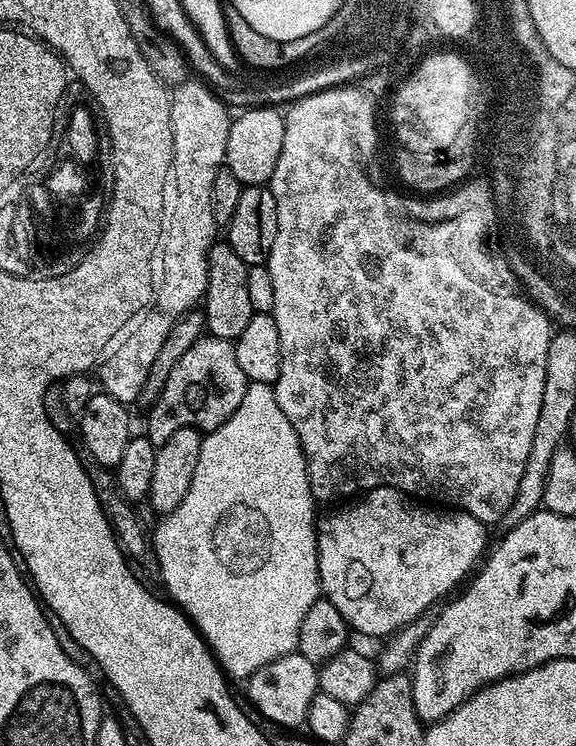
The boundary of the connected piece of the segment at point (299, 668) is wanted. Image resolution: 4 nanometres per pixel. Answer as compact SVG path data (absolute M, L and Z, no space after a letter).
M295 651L278 657L274 662L262 666L252 676L247 677L248 700L257 708L260 716L270 718L274 726L284 730L296 730L305 723L310 710L310 702L320 687L317 665L310 662L301 652Z

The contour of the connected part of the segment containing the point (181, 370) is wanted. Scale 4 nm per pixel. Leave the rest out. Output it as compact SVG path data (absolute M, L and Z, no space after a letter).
M211 334L201 336L186 354L182 354L182 358L178 358L174 370L170 370L170 378L166 378L156 401L147 409L149 442L157 446L164 444L174 430L183 428L199 428L205 433L214 431L234 414L234 410L238 410L238 406L242 406L249 383L246 374L242 374L242 366L238 366L233 341Z

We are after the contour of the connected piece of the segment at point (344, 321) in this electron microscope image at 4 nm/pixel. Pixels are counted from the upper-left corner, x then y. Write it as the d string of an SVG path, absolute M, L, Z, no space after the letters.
M337 86L337 87L335 87L335 88L326 88L326 89L324 89L324 91L323 91L323 92L314 92L314 93L312 93L312 95L310 95L310 96L301 96L301 97L300 97L300 98L299 98L299 99L297 99L297 100L296 100L296 101L295 101L295 103L293 103L293 104L292 104L292 105L291 105L291 107L289 107L289 108L292 108L292 107L293 107L293 108L292 108L292 109L290 109L290 110L289 110L289 112L287 112L287 111L285 111L285 112L284 112L284 113L283 113L283 118L284 118L284 137L283 137L283 138L282 138L282 154L278 154L278 166L274 166L274 174L273 174L273 175L272 175L272 178L271 178L271 181L270 181L270 187L271 187L271 189L272 189L272 193L273 193L273 194L274 194L274 202L278 202L278 234L277 234L277 235L276 235L276 236L275 236L275 238L274 238L274 250L270 250L270 258L269 258L269 259L268 259L268 262L267 262L267 266L268 266L268 269L269 269L269 270L270 270L270 278L271 278L271 280L272 280L272 281L274 281L274 306L273 306L273 307L272 307L272 311L271 311L271 313L270 313L270 314L271 314L271 316L272 316L272 317L273 317L273 318L274 318L274 322L275 322L275 323L276 323L276 325L277 325L277 326L278 326L278 338L279 338L279 339L280 339L280 340L281 340L281 342L282 342L282 366L281 366L281 367L280 367L280 373L279 373L279 374L278 374L278 378L277 378L277 379L276 379L276 383L275 383L275 385L274 385L274 387L275 387L275 389L276 389L276 401L277 401L277 402L278 402L278 406L282 406L282 414L286 414L286 418L290 418L290 426L294 426L294 434L298 434L298 442L299 442L299 443L300 443L300 445L301 445L301 446L302 446L302 450L303 450L303 451L304 451L304 457L305 457L305 458L306 458L306 470L307 470L307 471L308 471L308 477L309 477L309 478L310 478L310 490L311 490L311 491L312 491L312 495L313 495L313 496L315 496L315 497L316 497L316 499L317 499L317 501L320 501L320 502L324 502L324 500L340 500L340 499L342 499L342 498L343 498L343 496L348 496L348 497L347 497L347 498L352 498L352 497L355 497L355 496L356 496L356 495L357 495L357 494L363 494L363 493L365 493L365 492L368 492L368 491L369 491L369 490L371 490L371 488L386 488L386 487L389 487L389 488L396 488L396 489L397 489L397 490L398 490L398 491L399 491L399 492L402 492L402 493L405 493L405 494L407 494L407 495L409 495L409 496L411 496L411 497L413 497L413 498L423 498L423 499L424 499L424 500L425 500L425 501L428 501L428 502L435 502L435 503L436 503L436 504L437 504L437 505L440 505L440 506L451 506L451 507L452 507L452 508L453 508L453 509L456 509L456 510L459 510L459 511L462 511L462 512L465 512L465 513L466 513L466 514L470 514L470 515L471 515L471 516L473 516L473 517L474 517L474 518L478 518L478 519L479 519L479 520L480 520L480 521L481 521L481 522L483 522L483 524L484 524L484 525L486 525L486 526L492 526L492 524L497 524L497 525L499 525L499 524L500 524L500 523L501 523L501 521L503 521L503 519L504 519L504 515L505 515L505 514L506 514L506 510L510 510L510 502L514 502L514 494L518 494L518 482L522 482L522 470L526 470L526 458L530 458L530 442L534 442L534 426L535 426L535 425L536 425L536 424L537 424L537 423L538 423L538 410L539 410L539 408L541 408L541 407L542 407L542 389L543 389L543 388L544 388L544 387L545 387L545 386L546 386L546 350L550 350L550 342L551 342L551 341L552 341L552 338L553 338L553 335L554 335L554 324L553 324L553 321L552 321L552 320L551 320L551 319L549 319L549 320L548 320L548 321L546 321L546 322L545 322L545 324L512 324L512 322L504 322L504 308L499 308L499 307L498 307L498 297L496 297L496 296L492 296L492 292L484 292L484 288L480 288L480 284L472 284L472 280L468 280L468 276L464 276L464 272L460 272L460 268L456 268L456 264L452 264L452 256L448 256L448 254L447 254L447 253L448 253L448 246L447 246L447 244L446 244L446 243L448 243L448 239L447 239L447 238L445 238L445 237L444 237L444 236L441 236L441 235L439 235L439 233L438 233L438 231L437 231L437 230L435 230L435 228L429 228L429 229L428 229L428 228L424 228L424 229L422 229L422 228L417 228L417 227L414 227L414 226L413 226L413 225L410 225L410 224L409 224L409 222L407 222L407 221L406 221L406 220L402 220L402 219L399 219L399 218L397 218L397 217L396 217L396 215L393 215L393 212L390 212L390 211L389 211L389 210L388 210L388 205L387 205L387 204L385 204L385 201L384 201L384 198L383 198L383 196L381 196L381 194L380 194L380 192L376 192L376 189L374 189L374 188L371 188L371 185L368 185L368 181L366 181L366 180L365 180L365 178L363 178L363 175L362 175L362 173L361 173L361 172L360 172L360 168L359 168L359 165L358 165L358 164L359 164L359 163L361 163L361 162L362 162L362 161L364 161L364 159L365 159L365 158L371 158L371 157L372 157L372 156L373 156L373 154L374 154L374 144L375 144L375 143L376 143L376 136L377 136L377 133L378 133L378 125L377 125L377 126L376 126L376 104L375 104L375 103L376 103L376 104L377 104L377 101L376 101L376 100L375 100L375 99L374 99L374 97L373 97L373 95L372 95L372 94L371 94L371 93L369 93L369 92L367 92L367 91L365 91L365 90L364 90L364 88L363 88L363 87L360 87L360 86Z

